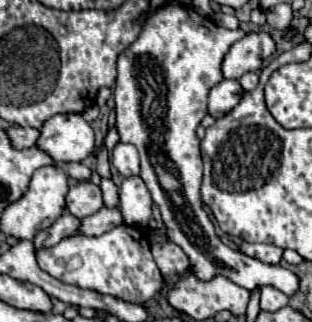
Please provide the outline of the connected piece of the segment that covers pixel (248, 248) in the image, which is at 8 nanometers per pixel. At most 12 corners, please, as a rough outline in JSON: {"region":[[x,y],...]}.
{"region":[[243,242],[239,250],[266,264],[279,264],[283,250],[273,244]]}

